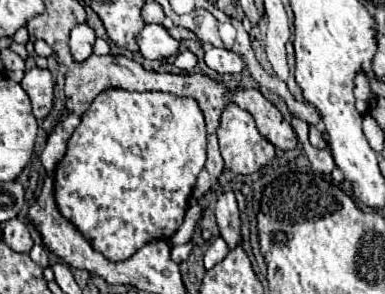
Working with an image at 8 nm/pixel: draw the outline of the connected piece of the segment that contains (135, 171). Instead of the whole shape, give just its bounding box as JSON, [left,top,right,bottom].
[54,88,206,260]

